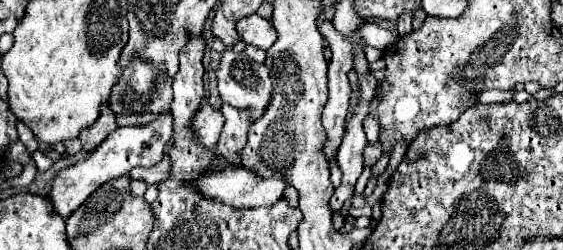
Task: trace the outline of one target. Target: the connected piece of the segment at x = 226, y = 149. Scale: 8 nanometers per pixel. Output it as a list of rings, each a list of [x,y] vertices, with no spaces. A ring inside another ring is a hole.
[[[222,105],[224,115],[224,127],[220,133],[220,139],[216,143],[216,155],[224,157],[232,165],[240,165],[240,153],[244,151],[244,145],[248,141],[248,131],[252,125],[248,109],[236,109],[232,105]]]

